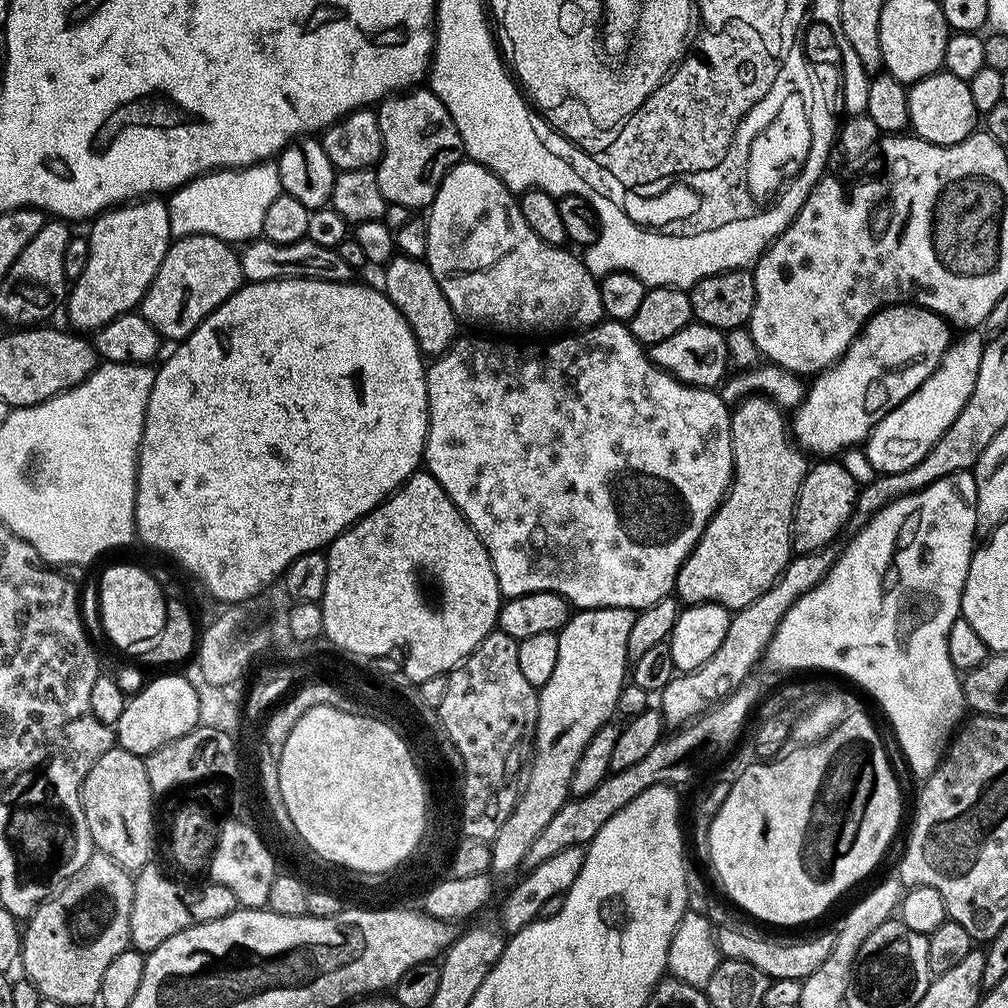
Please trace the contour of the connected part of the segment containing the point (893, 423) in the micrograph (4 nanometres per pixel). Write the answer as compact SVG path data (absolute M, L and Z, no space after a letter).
M966 330L957 341L951 341L939 366L898 407L885 413L869 432L864 443L867 457L877 473L901 473L917 465L949 428L973 392L982 350L986 340L978 330Z

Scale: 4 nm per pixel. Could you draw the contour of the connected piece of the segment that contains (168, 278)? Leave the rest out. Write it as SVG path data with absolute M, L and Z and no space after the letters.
M182 236L173 239L154 274L154 282L140 301L139 313L165 341L185 340L222 302L245 283L237 249L213 236Z

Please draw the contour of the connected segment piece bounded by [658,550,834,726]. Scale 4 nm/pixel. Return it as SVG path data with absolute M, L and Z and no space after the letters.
M821 550L793 555L784 573L774 582L774 586L770 586L770 590L766 590L762 598L754 598L750 606L739 609L732 616L730 630L726 630L726 638L722 638L722 646L718 646L718 650L714 650L714 654L706 658L702 666L673 675L672 680L658 693L658 700L660 700L658 711L664 717L665 725L691 724L697 716L716 707L721 700L725 700L753 675L752 666L768 649L770 638L782 622L786 610L790 610L794 601L803 592L809 592L830 570L834 559L833 553L830 553L831 551Z

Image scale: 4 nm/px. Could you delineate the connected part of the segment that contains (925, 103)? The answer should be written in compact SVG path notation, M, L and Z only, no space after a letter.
M943 70L922 78L908 88L908 122L921 140L947 148L962 142L978 128L978 113L967 80Z

